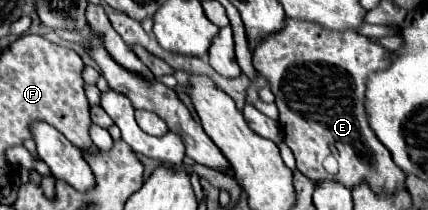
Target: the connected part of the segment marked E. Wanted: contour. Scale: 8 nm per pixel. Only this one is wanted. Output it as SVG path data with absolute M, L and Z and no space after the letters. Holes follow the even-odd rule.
M289 18L281 34L273 34L253 52L255 70L267 78L275 94L279 124L285 134L283 142L291 148L297 170L311 182L335 180L349 190L365 182L377 194L405 190L405 172L395 166L389 150L369 128L363 108L367 76L375 70L385 70L395 60L395 54L389 58L387 52L383 46L377 46L353 30L329 34L329 30L321 30L315 22ZM329 154L335 156L339 164L335 176L323 168Z

